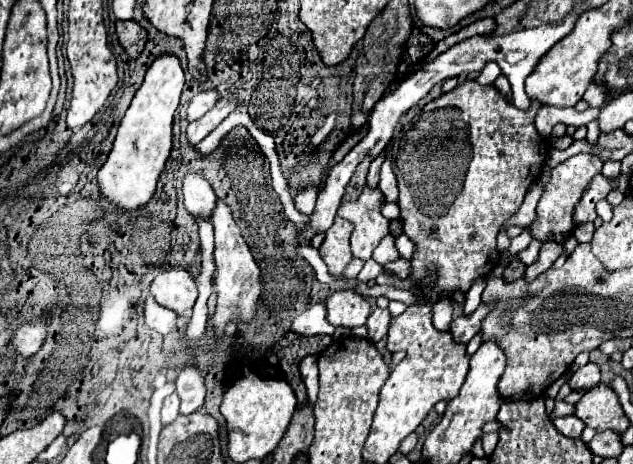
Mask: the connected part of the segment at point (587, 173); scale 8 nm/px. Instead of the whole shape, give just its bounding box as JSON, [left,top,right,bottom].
[531,154,603,242]

